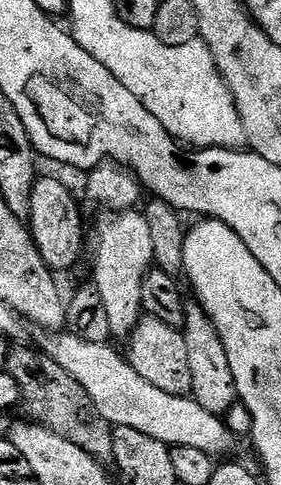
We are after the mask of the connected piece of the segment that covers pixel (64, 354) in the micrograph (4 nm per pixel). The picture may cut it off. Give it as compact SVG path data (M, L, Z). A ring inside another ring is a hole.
M57 332L46 338L49 339L43 343L45 353L52 356L55 364L59 364L59 368L63 368L63 372L75 376L75 380L79 380L79 384L83 384L83 388L87 388L87 396L91 396L95 408L99 408L103 420L107 420L114 428L119 426L136 428L139 432L144 432L146 436L152 436L170 448L175 446L196 448L214 456L225 454L232 448L235 436L229 430L226 419L222 415L207 412L207 408L200 406L191 396L187 398L171 396L171 392L162 392L161 389L154 388L147 380L143 380L143 376L139 376L139 372L135 372L135 368L131 368L128 357L122 351L120 354L113 344L91 344L68 332Z

